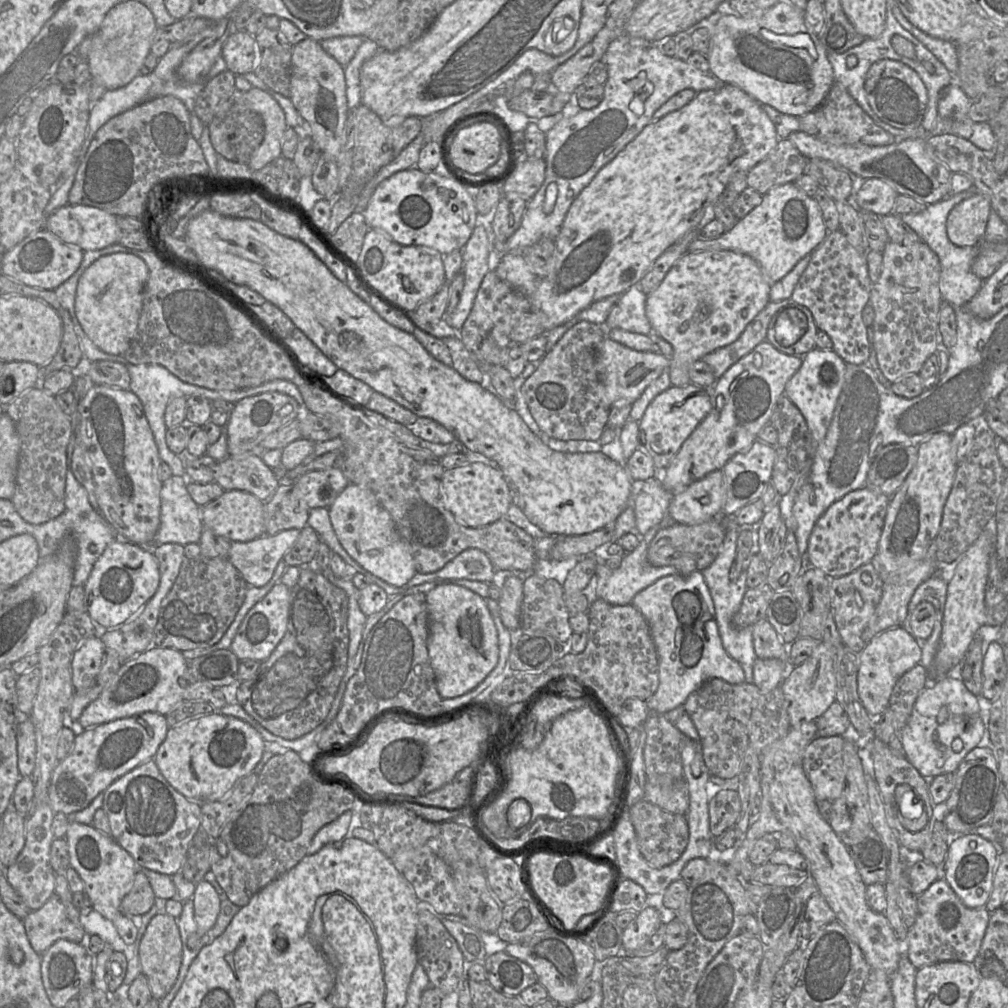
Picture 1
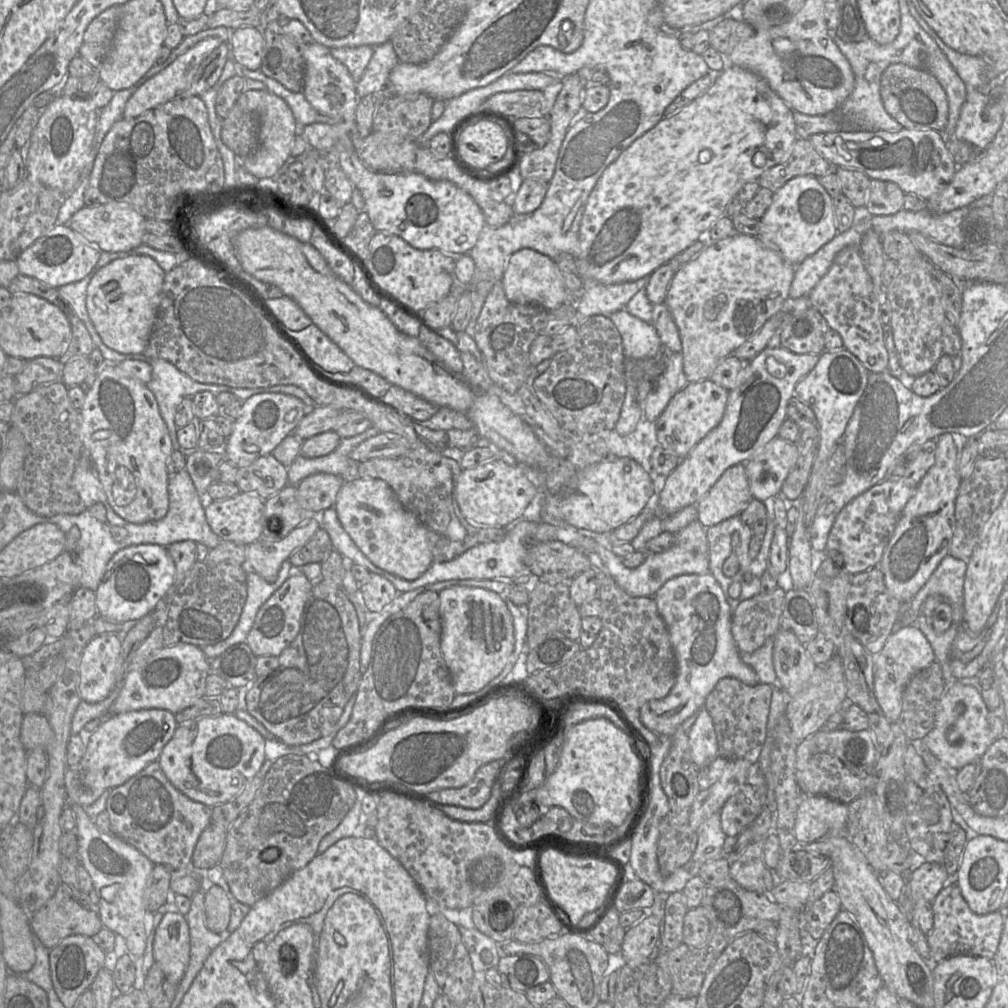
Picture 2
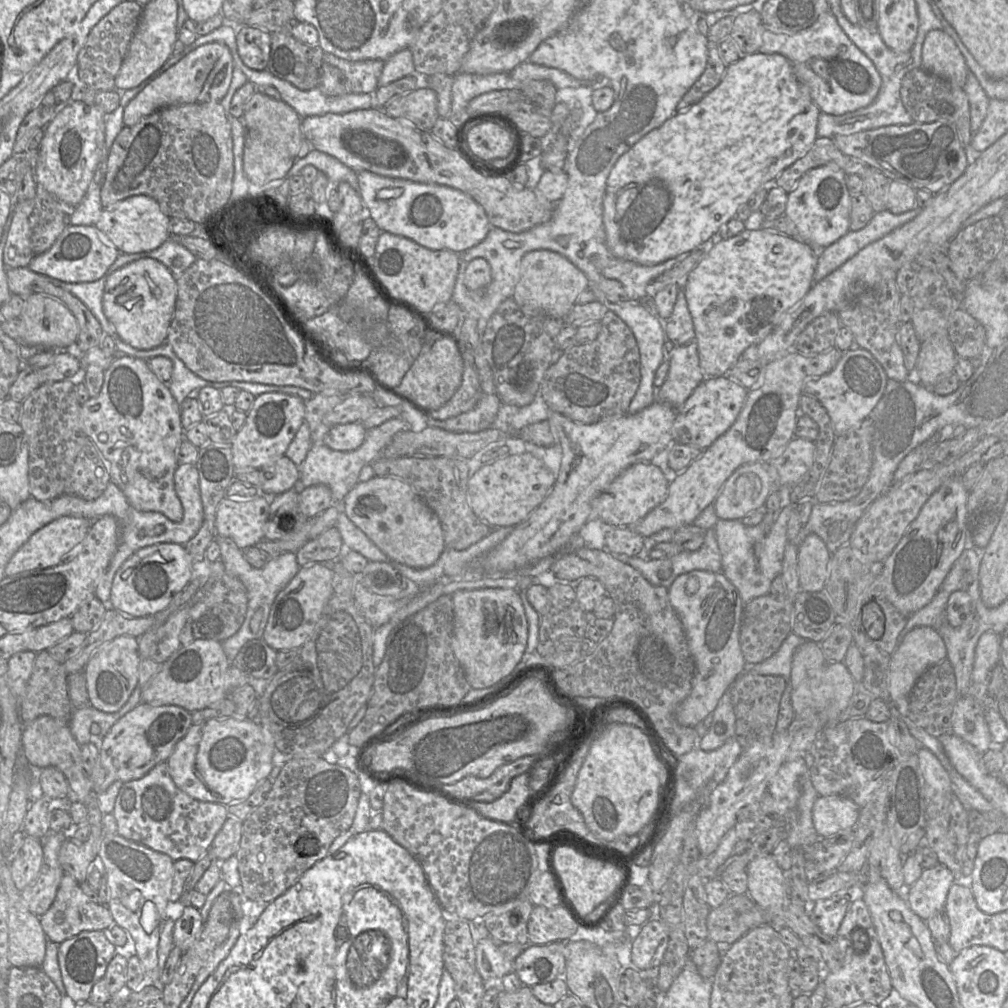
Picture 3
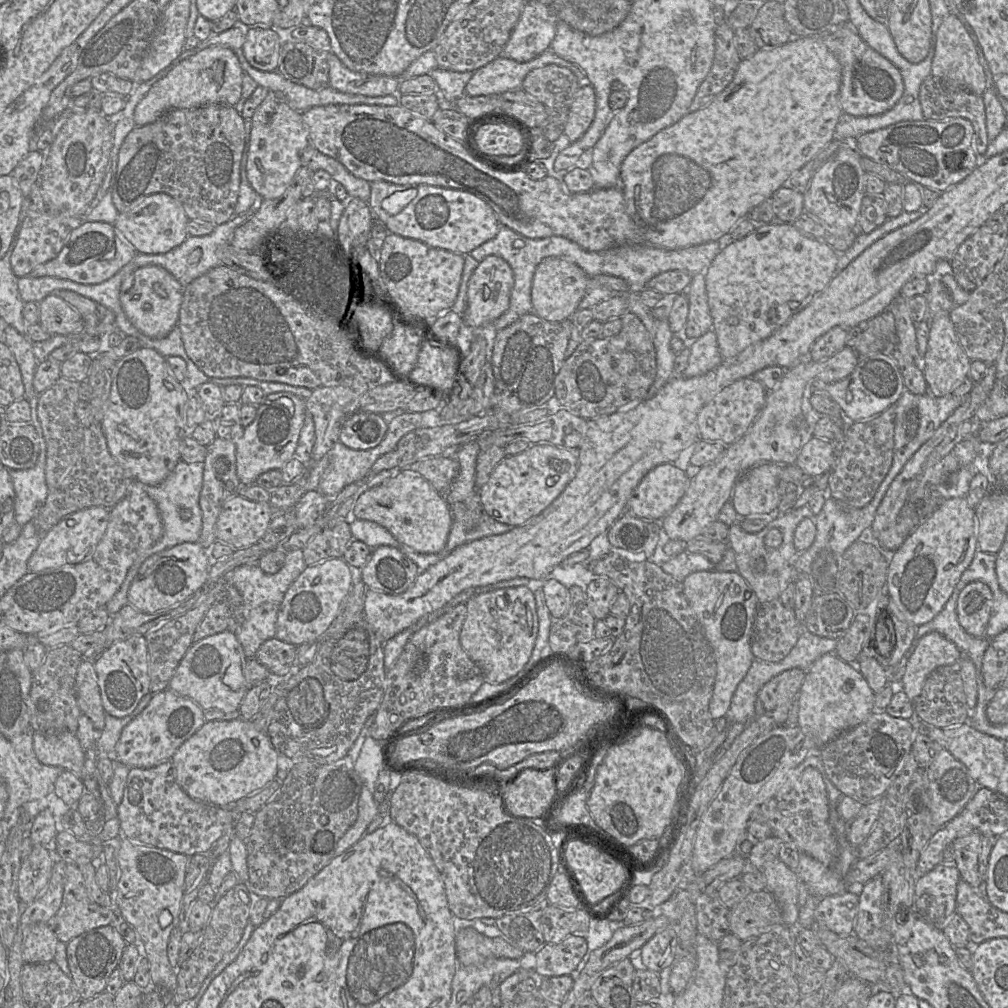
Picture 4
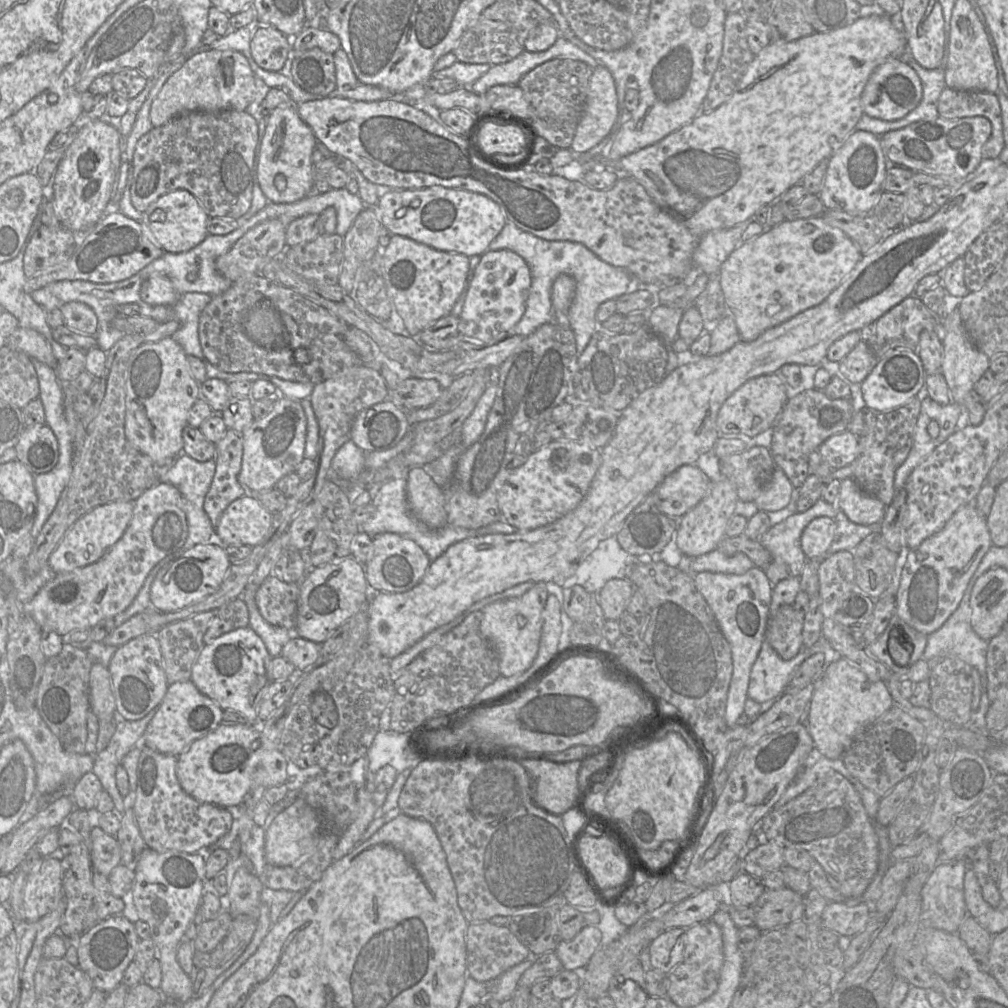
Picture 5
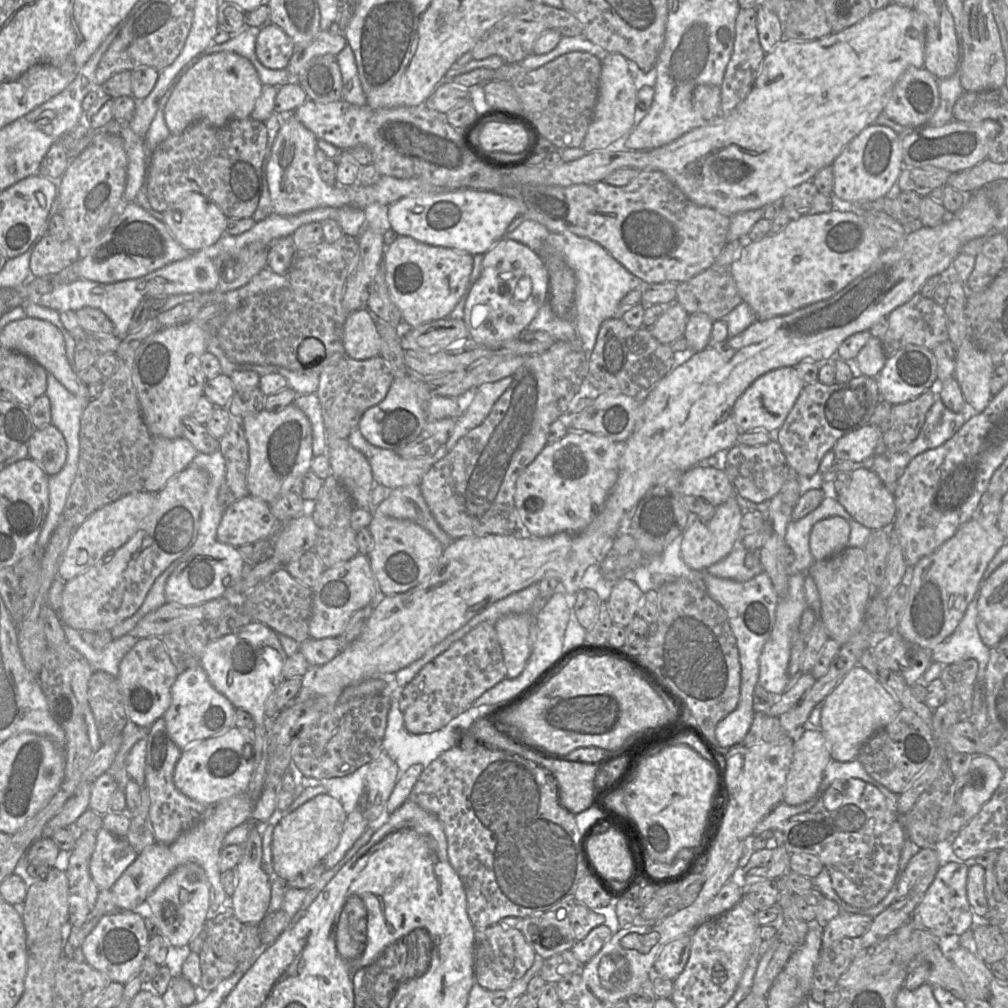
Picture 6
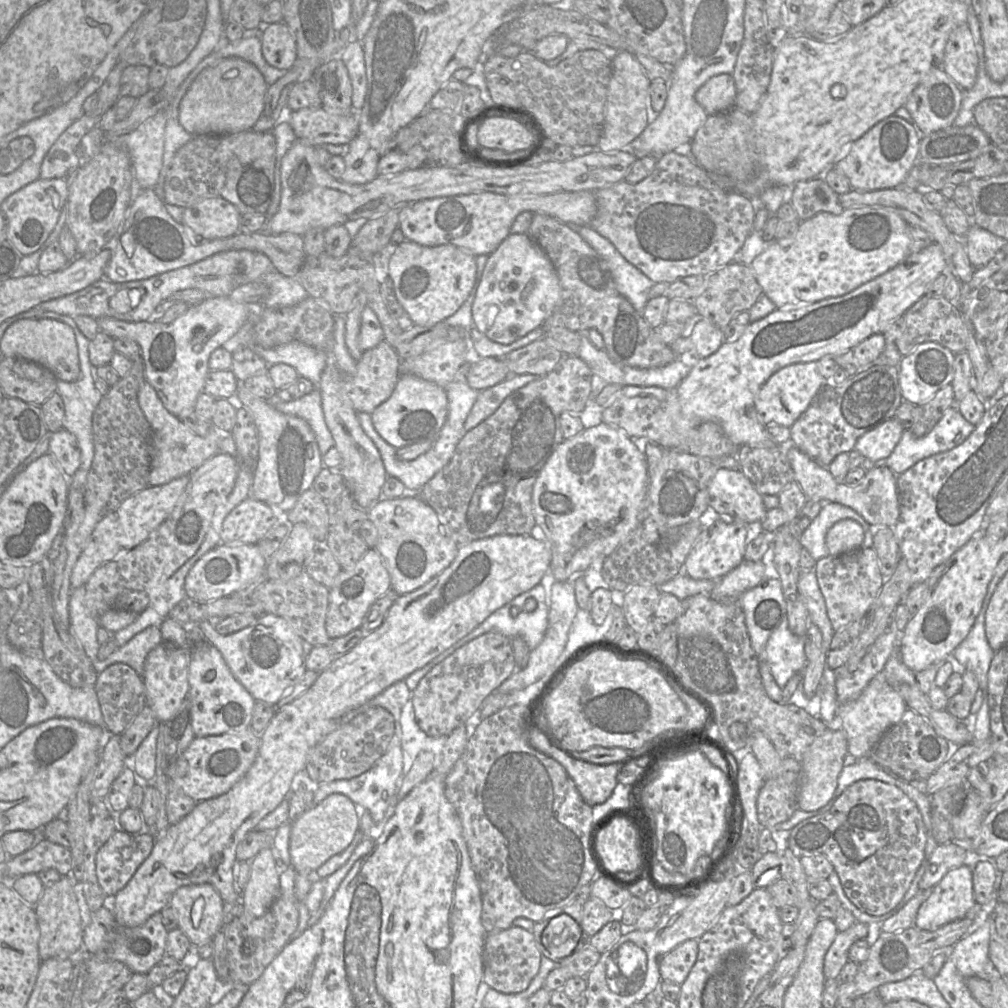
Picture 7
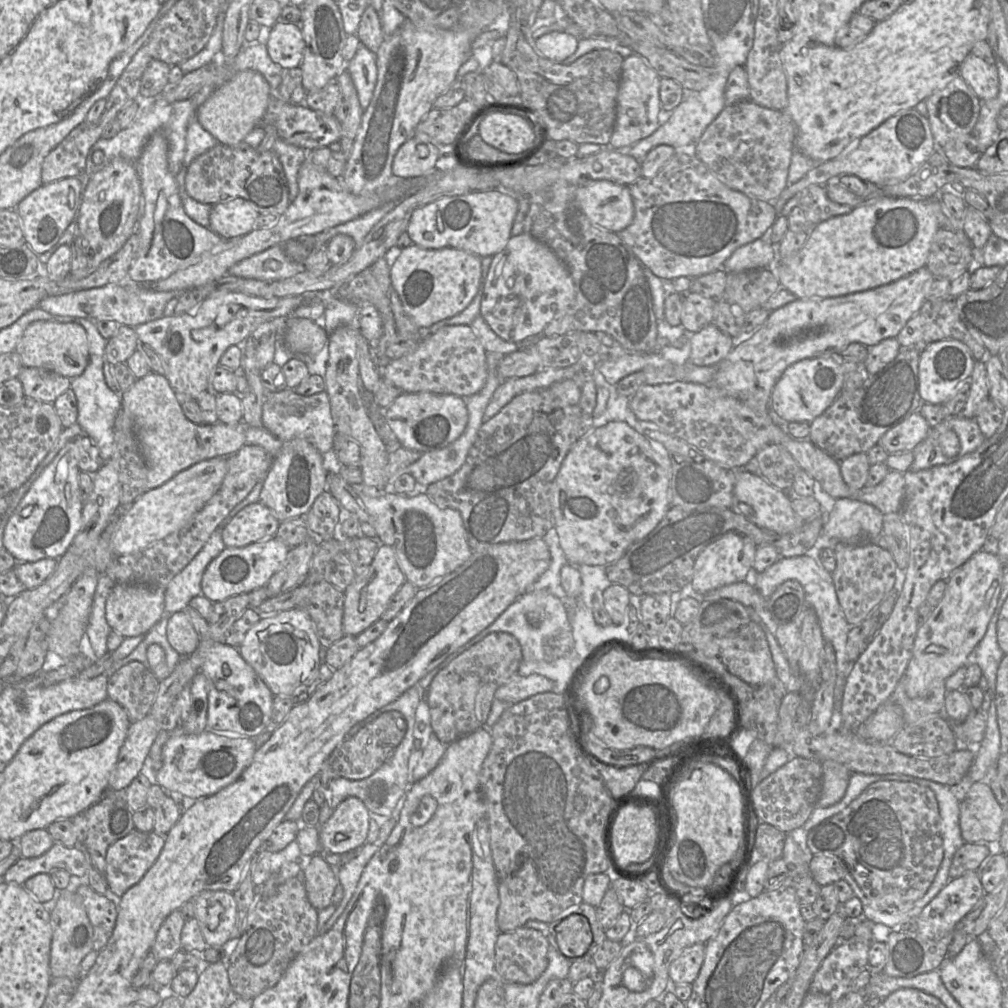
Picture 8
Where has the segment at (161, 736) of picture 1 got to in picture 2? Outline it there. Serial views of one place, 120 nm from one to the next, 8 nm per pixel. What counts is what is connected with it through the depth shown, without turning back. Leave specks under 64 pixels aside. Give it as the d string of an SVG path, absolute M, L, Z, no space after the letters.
M157 708L104 718L102 724L88 737L86 751L79 764L69 766L66 770L64 783L68 805L90 806L105 790L123 785L150 763L158 761L177 727L175 714Z

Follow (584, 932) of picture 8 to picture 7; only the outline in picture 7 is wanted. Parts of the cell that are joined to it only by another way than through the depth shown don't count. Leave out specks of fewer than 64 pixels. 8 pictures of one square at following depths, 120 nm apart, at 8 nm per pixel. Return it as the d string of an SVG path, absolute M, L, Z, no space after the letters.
M567 914L553 918L548 925L544 919L536 922L532 933L541 954L555 963L579 951L588 939L580 924Z

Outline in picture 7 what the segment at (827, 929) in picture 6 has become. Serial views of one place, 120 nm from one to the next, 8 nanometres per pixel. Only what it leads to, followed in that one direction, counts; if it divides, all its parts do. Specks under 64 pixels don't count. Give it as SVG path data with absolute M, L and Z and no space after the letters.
M856 921L845 931L838 931L834 941L827 950L823 974L826 979L837 979L843 966L849 961L848 950L859 939L865 939L868 935L868 925Z

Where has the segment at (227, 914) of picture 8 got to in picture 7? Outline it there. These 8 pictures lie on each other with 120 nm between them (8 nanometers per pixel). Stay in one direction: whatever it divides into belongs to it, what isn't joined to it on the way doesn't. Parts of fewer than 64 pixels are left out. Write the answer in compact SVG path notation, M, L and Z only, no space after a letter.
M207 883L178 888L169 906L177 927L195 946L211 943L223 922L224 901L217 890Z

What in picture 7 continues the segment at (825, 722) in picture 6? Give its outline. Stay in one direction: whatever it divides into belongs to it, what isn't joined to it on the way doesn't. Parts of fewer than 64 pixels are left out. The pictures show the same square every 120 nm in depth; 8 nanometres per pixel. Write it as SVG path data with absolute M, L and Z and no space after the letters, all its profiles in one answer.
M877 675L873 678L856 700L838 705L837 715L842 720L842 729L847 737L849 756L856 761L868 758L884 732L897 724L906 710L907 706L904 699L886 682L883 675Z

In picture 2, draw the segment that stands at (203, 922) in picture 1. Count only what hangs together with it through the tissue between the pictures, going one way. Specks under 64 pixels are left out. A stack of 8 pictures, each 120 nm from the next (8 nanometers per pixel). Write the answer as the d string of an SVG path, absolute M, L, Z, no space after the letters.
M212 885L205 894L204 905L208 929L214 932L226 930L231 915L231 904L226 892Z

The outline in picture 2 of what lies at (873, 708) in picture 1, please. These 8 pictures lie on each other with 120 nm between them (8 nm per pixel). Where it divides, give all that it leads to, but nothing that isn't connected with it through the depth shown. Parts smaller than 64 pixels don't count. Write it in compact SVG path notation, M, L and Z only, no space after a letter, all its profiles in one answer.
M898 625L887 638L882 650L873 654L874 694L889 722L897 723L899 719L903 692L910 678L934 661L936 658L929 641L915 625Z

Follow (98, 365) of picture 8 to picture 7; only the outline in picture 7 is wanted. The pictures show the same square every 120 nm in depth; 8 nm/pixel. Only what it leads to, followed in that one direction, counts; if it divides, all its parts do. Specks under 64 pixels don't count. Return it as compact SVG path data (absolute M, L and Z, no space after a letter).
M74 328L73 331L78 348L80 374L78 379L73 382L66 382L58 379L56 393L61 396L65 406L63 428L75 435L81 451L80 467L74 475L69 477L70 488L83 488L94 457L92 416L103 395L94 385L93 371L96 367L92 366L89 359L90 340L87 339L78 328Z

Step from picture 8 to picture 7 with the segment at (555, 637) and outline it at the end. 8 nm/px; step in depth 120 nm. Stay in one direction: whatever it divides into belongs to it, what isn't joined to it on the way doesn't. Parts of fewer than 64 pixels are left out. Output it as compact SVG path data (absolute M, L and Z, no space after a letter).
M539 583L529 591L518 595L512 601L493 612L486 620L484 620L480 625L474 628L469 634L459 639L440 655L432 659L428 664L412 672L404 679L404 681L407 684L408 688L413 691L417 687L421 678L433 667L442 662L457 649L488 632L498 632L510 638L520 637L525 641L531 651L542 642L545 636L548 627L548 614L549 606L546 601L545 589Z

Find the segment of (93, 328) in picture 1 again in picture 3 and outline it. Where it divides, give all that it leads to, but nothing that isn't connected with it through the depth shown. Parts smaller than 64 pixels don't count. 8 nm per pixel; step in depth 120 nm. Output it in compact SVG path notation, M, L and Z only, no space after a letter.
M144 257L107 274L103 311L118 336L137 350L149 350L166 342L177 300L176 278L161 262Z

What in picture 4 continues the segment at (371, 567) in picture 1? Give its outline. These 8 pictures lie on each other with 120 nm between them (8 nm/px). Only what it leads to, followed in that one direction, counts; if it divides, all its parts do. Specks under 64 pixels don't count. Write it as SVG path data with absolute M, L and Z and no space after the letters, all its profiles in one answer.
M399 470L394 477L363 491L355 502L352 515L358 519L378 523L386 528L402 546L410 547L422 554L435 554L442 551L453 524L446 498L440 495L421 474L412 470Z

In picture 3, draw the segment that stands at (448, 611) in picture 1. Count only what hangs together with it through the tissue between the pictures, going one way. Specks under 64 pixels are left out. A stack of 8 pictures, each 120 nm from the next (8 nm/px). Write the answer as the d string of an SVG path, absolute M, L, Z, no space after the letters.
M516 589L459 590L451 595L454 609L452 649L473 689L491 687L520 662L527 645L528 622Z

